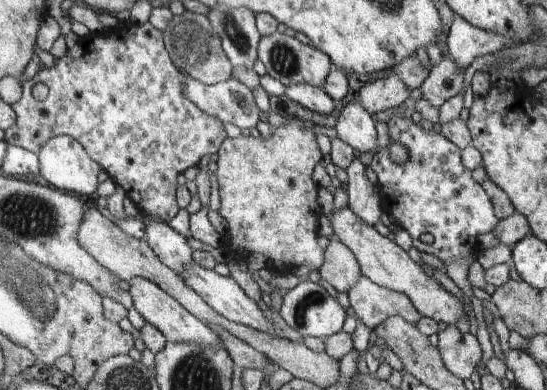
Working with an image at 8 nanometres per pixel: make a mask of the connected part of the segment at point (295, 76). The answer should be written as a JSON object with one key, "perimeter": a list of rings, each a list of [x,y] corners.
{"perimeter":[[[279,31],[261,40],[261,46],[258,47],[258,58],[264,63],[267,74],[285,87],[300,83],[322,87],[326,77],[330,74],[332,61],[330,56],[320,49],[306,45],[295,37]]]}

